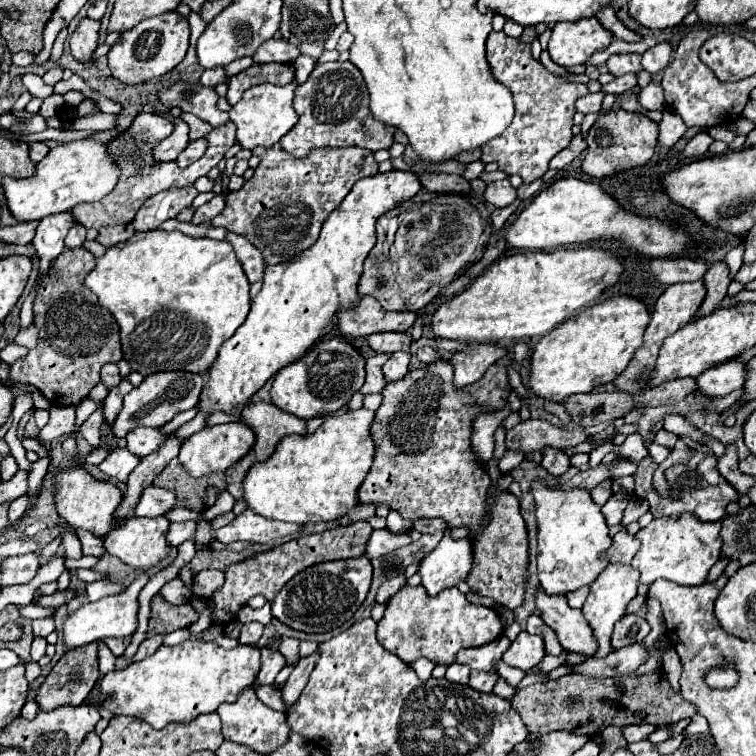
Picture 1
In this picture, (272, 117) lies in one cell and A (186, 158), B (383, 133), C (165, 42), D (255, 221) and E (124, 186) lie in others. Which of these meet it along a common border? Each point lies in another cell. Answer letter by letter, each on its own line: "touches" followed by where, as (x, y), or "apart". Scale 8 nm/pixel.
A: apart
B: touches (295, 113)
C: apart
D: touches (264, 146)
E: touches (234, 129)

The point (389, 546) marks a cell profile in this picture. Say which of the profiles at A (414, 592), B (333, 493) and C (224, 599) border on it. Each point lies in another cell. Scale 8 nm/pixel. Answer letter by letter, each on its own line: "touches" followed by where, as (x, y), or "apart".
A: apart
B: apart
C: touches (367, 542)

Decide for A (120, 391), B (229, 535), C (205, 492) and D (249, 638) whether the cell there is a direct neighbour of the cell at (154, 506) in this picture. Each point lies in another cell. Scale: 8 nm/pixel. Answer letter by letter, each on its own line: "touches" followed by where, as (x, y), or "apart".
A: apart
B: apart
C: touches (168, 489)
D: apart

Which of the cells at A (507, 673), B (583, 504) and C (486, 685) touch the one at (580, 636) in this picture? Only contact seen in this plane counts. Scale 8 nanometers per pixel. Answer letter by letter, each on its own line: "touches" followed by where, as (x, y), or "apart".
A: apart
B: touches (550, 595)
C: apart

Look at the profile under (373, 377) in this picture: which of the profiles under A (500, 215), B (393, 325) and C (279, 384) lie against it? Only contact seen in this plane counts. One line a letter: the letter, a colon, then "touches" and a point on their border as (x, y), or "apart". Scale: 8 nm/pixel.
A: apart
B: apart
C: touches (364, 374)

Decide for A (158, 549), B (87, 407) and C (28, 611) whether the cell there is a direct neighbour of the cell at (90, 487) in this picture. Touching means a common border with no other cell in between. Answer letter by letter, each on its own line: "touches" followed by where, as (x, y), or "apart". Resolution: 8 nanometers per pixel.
A: touches (112, 529)
B: apart
C: apart

